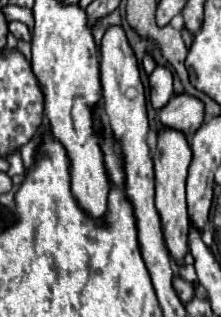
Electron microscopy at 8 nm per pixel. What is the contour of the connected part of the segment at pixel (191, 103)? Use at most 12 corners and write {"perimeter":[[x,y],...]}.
{"perimeter":[[186,92],[160,110],[164,126],[190,138],[204,120],[204,102]]}

